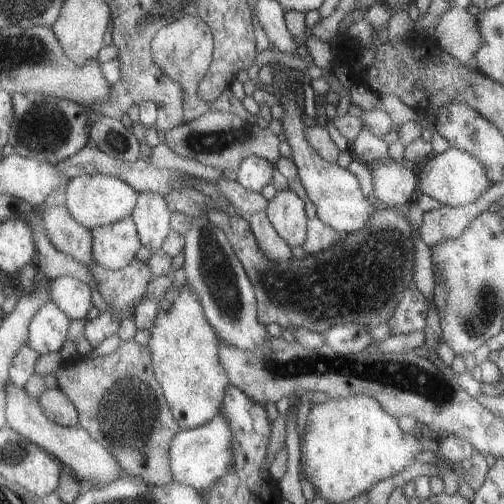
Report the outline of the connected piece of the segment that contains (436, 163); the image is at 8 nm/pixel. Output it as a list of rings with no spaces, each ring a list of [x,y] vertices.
[[[449,146],[442,153],[433,154],[417,168],[418,193],[426,194],[442,205],[463,207],[490,186],[487,169],[477,157],[469,156],[464,150]]]

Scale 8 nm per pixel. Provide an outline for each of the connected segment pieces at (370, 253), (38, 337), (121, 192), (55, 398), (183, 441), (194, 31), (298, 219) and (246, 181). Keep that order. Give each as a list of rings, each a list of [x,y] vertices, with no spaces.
[[[398,207],[376,209],[369,224],[363,230],[342,234],[341,240],[335,246],[331,246],[319,254],[309,254],[303,259],[293,256],[289,262],[281,262],[281,264],[273,262],[273,260],[269,260],[269,256],[265,256],[265,252],[261,250],[261,244],[257,242],[246,217],[242,217],[240,214],[231,216],[231,214],[215,210],[215,208],[211,208],[206,216],[213,224],[228,233],[228,238],[232,241],[237,256],[240,257],[249,278],[255,285],[258,316],[261,324],[264,325],[275,323],[280,325],[282,329],[294,331],[298,328],[305,328],[322,334],[327,332],[329,328],[343,324],[343,322],[357,322],[359,324],[359,312],[361,312],[361,324],[371,327],[386,324],[392,319],[397,306],[401,304],[404,292],[415,282],[413,233],[416,231],[420,237],[420,228],[414,230],[407,220],[407,216],[404,216]]]
[[[47,301],[31,320],[29,346],[39,354],[60,351],[69,339],[71,322],[72,318],[56,302]]]
[[[84,174],[71,180],[66,189],[65,205],[71,216],[84,224],[89,230],[116,223],[118,220],[132,216],[135,210],[138,196],[137,189],[131,188],[124,180],[104,174]]]
[[[58,386],[44,390],[38,398],[49,420],[65,426],[80,426],[76,405]]]
[[[220,414],[203,427],[181,429],[180,434],[173,440],[172,447],[169,448],[174,480],[199,491],[211,488],[213,484],[217,484],[217,480],[228,475],[236,464],[236,453],[233,452],[235,440],[236,433],[233,432],[233,426]]]
[[[187,15],[179,20],[173,21],[171,24],[164,26],[151,40],[151,56],[155,60],[155,64],[161,68],[161,72],[179,82],[181,90],[183,90],[183,120],[189,122],[196,118],[201,118],[205,112],[219,111],[226,113],[235,113],[249,122],[249,124],[257,124],[257,117],[247,112],[247,108],[243,106],[243,102],[231,92],[230,88],[223,95],[214,101],[205,102],[199,96],[198,86],[200,80],[207,72],[212,56],[215,54],[215,38],[213,30],[207,26],[207,22],[203,18],[195,15]]]
[[[289,188],[277,192],[266,208],[271,224],[289,246],[302,246],[308,238],[305,202]]]
[[[250,156],[235,172],[236,180],[247,190],[261,192],[267,184],[272,184],[276,167],[272,161],[266,158]]]

